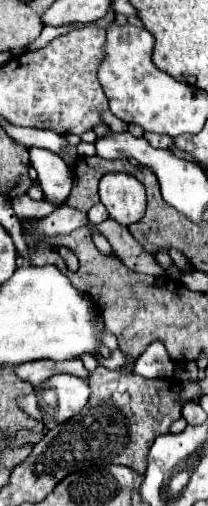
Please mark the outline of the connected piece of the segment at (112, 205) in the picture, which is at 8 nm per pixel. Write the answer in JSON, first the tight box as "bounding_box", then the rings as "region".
{"bounding_box":[99,175,145,225],"region":[[[103,175],[99,181],[99,197],[109,215],[121,225],[131,225],[145,213],[145,187],[133,175]]]}

